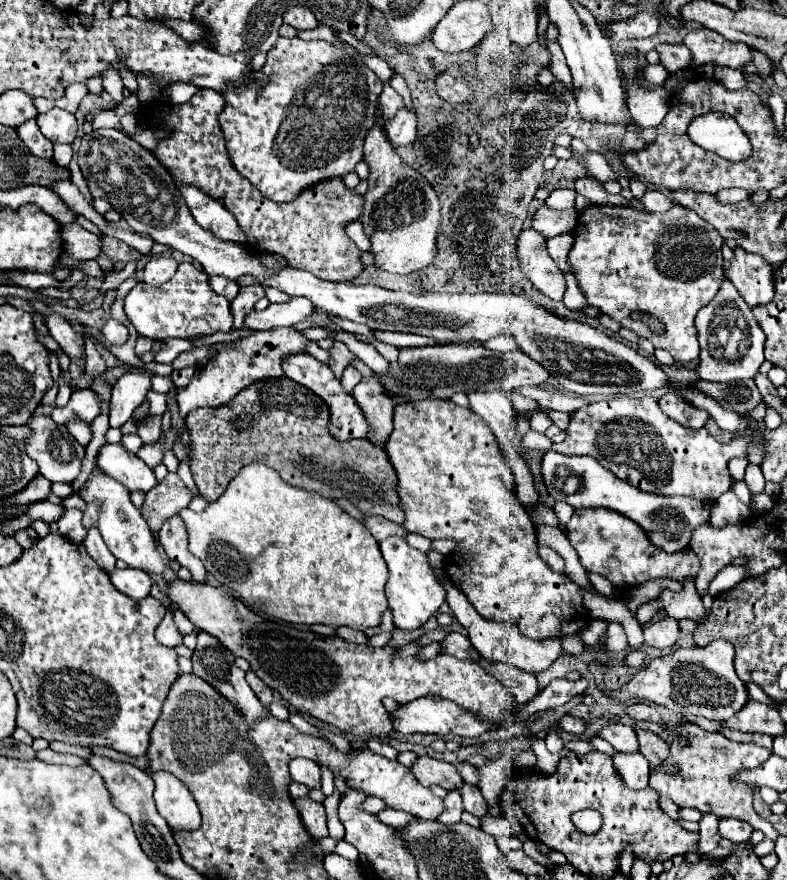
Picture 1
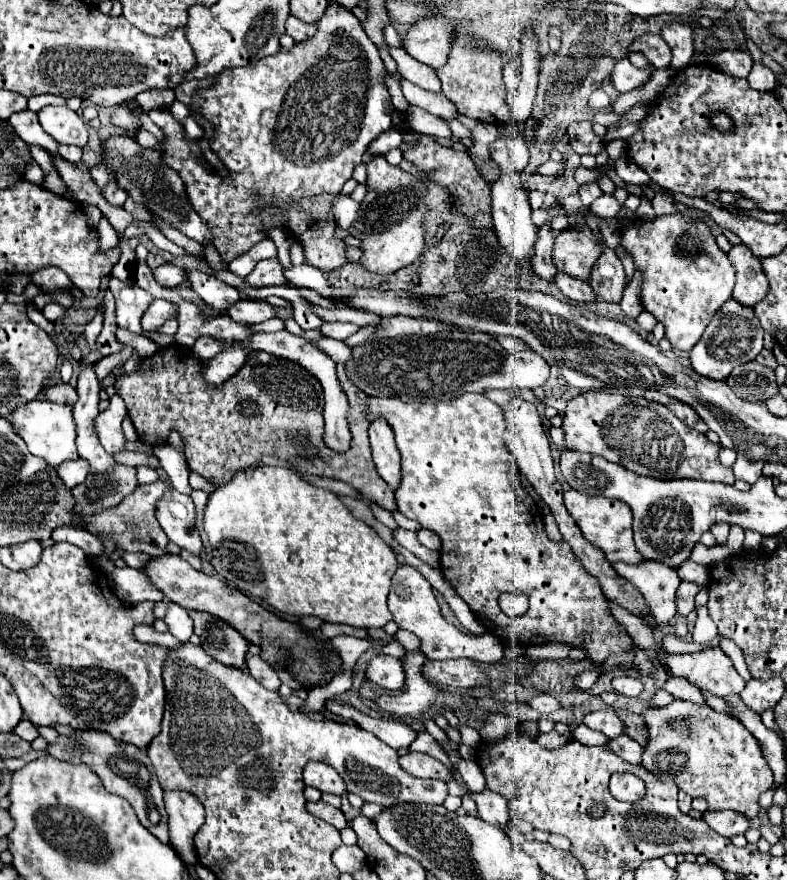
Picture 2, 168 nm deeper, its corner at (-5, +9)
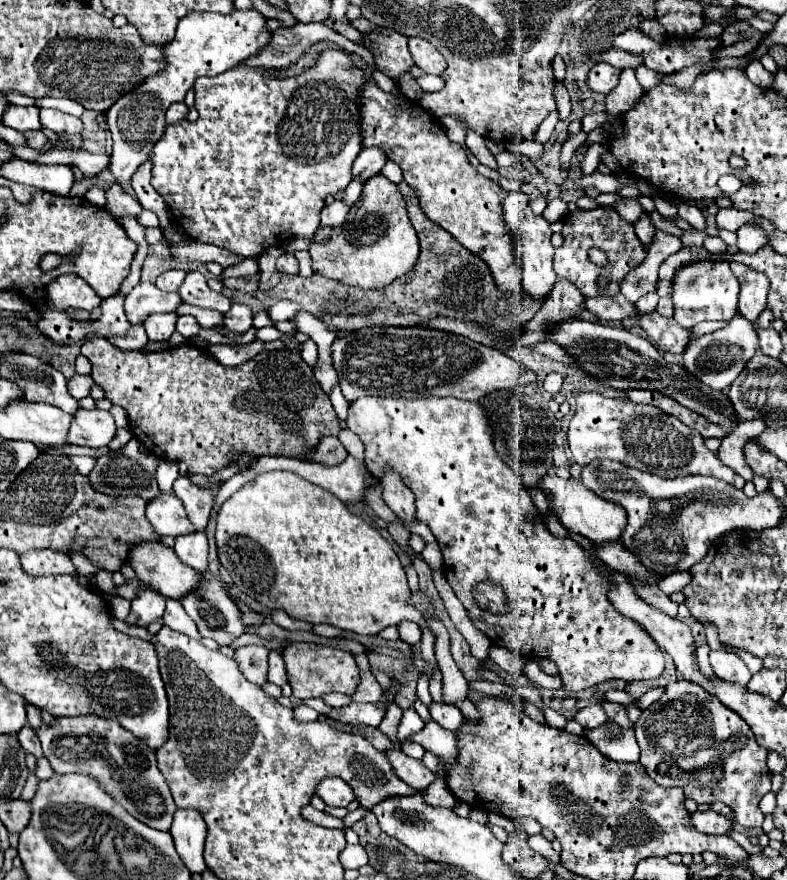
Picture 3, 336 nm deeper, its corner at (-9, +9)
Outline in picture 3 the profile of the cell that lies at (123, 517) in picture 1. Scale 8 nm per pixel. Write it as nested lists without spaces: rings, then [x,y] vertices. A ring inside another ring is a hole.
[[[80,553],[71,554],[71,561],[75,565],[79,576],[94,577],[99,569]]]

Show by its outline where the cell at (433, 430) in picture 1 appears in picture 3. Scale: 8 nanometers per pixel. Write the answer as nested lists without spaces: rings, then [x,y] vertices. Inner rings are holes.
[[[363,397],[349,405],[347,427],[363,441],[365,467],[375,479],[381,481],[389,467],[413,491],[417,519],[433,531],[439,543],[443,553],[443,573],[449,585],[467,609],[473,625],[483,631],[493,645],[507,647],[523,659],[551,659],[557,665],[567,691],[583,691],[611,679],[621,679],[625,683],[657,679],[663,673],[663,651],[651,635],[611,605],[607,597],[611,579],[599,573],[601,563],[595,563],[595,559],[571,537],[555,537],[549,533],[543,517],[529,497],[529,491],[521,485],[521,479],[495,453],[491,427],[479,403],[455,397]],[[479,581],[499,583],[513,603],[513,611],[505,615],[483,611],[471,597],[471,589]]]

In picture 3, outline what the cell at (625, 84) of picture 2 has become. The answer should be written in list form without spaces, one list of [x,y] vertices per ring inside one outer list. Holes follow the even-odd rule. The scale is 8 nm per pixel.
[[[595,63],[587,75],[587,87],[595,93],[603,93],[607,95],[619,81],[619,69],[611,67],[611,65],[605,65],[605,63]]]

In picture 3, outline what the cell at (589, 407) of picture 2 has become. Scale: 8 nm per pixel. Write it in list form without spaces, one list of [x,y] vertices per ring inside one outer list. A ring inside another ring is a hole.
[[[581,393],[567,435],[571,453],[579,465],[587,465],[595,459],[613,459],[659,477],[711,475],[737,489],[745,485],[743,477],[723,465],[717,455],[705,447],[703,437],[695,429],[651,405],[637,405],[629,399],[609,399],[599,393]]]

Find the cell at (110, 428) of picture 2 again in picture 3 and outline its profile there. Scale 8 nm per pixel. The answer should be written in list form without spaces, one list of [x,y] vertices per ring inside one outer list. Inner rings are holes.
[[[77,409],[75,419],[71,421],[71,431],[67,433],[67,443],[85,445],[85,447],[103,447],[115,437],[115,421],[109,411],[87,411]]]

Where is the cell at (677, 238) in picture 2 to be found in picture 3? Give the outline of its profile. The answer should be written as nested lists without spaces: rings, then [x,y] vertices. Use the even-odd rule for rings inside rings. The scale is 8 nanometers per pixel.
[[[697,261],[683,269],[673,279],[673,303],[675,315],[673,319],[681,327],[695,327],[701,321],[721,321],[733,319],[737,315],[737,297],[739,297],[739,281],[729,269],[725,261]]]

